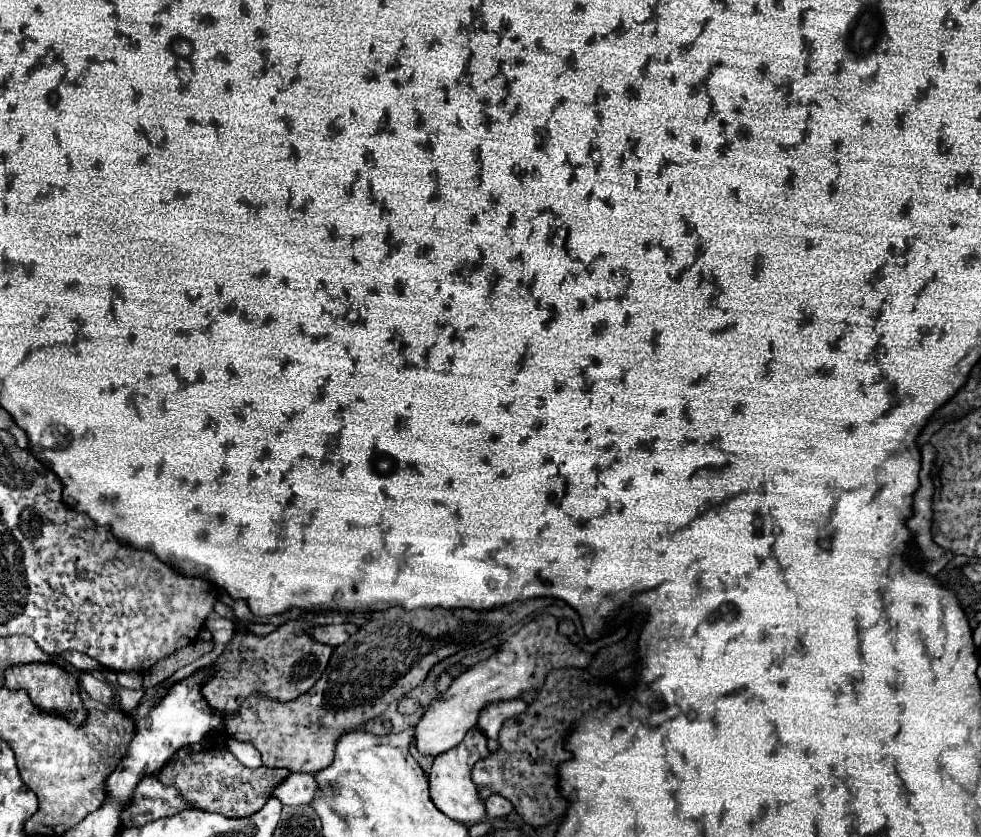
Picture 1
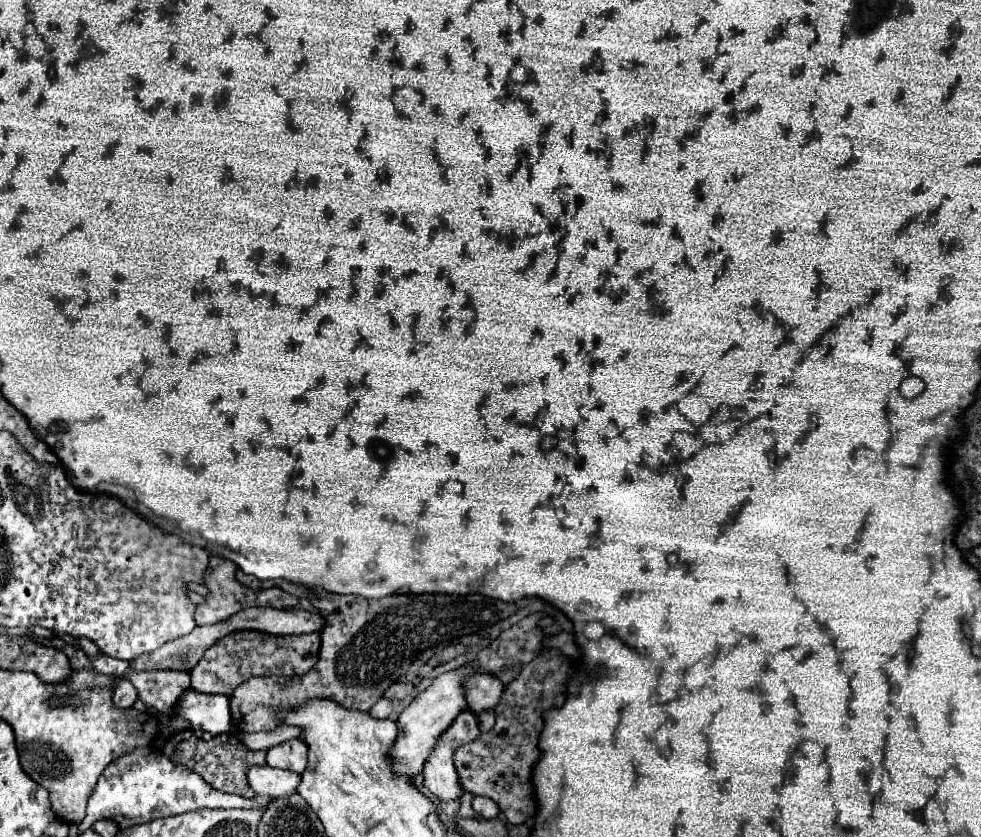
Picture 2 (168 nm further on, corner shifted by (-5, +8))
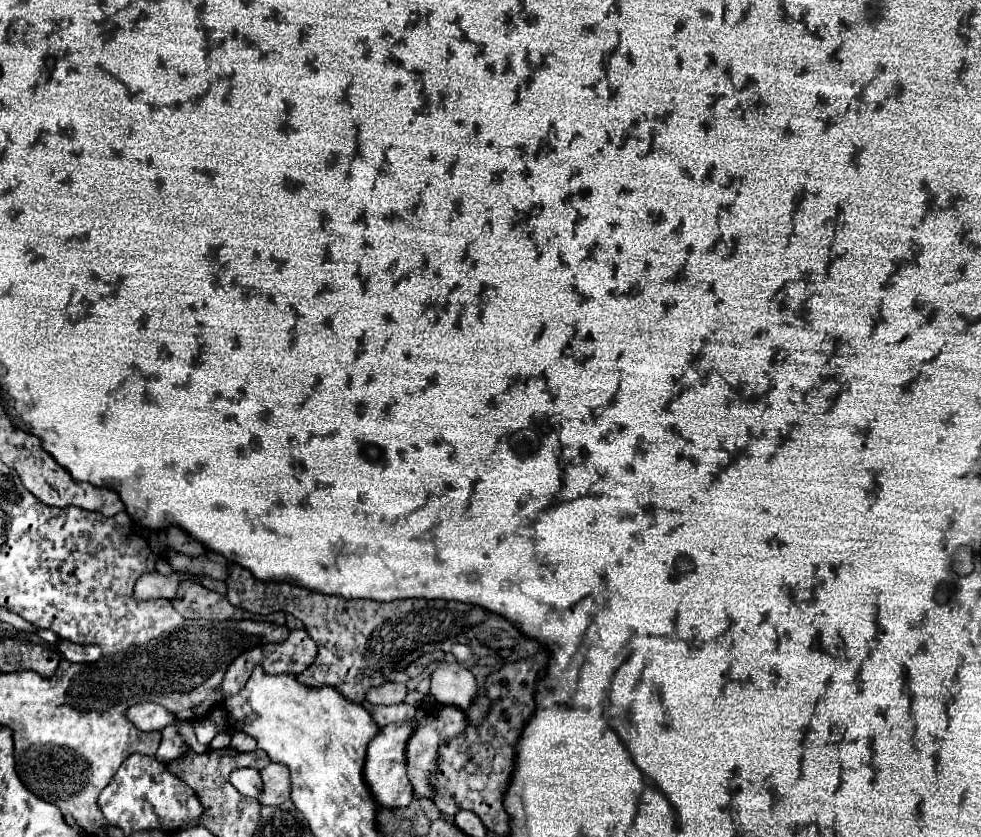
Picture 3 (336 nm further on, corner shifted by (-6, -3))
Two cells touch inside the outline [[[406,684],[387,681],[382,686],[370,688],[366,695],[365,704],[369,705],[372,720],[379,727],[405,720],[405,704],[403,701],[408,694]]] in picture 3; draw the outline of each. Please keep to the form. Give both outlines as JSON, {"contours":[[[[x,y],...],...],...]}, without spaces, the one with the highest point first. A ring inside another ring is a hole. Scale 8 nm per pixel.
{"contours":[[[[387,681],[382,686],[370,688],[368,695],[366,695],[365,704],[379,705],[379,704],[398,704],[404,701],[408,694],[406,684],[393,681]]],[[[403,701],[398,702],[398,704],[370,705],[369,709],[372,720],[379,727],[388,726],[388,724],[395,722],[406,723],[407,718],[405,718]]]]}

